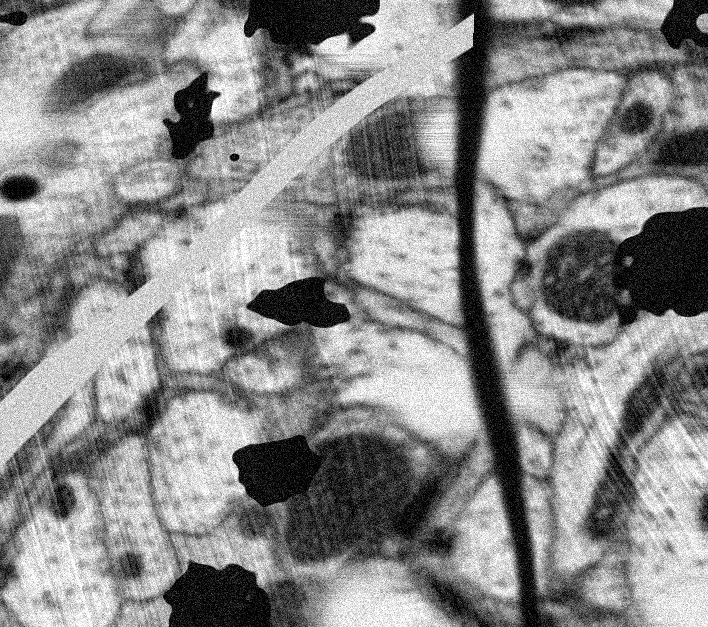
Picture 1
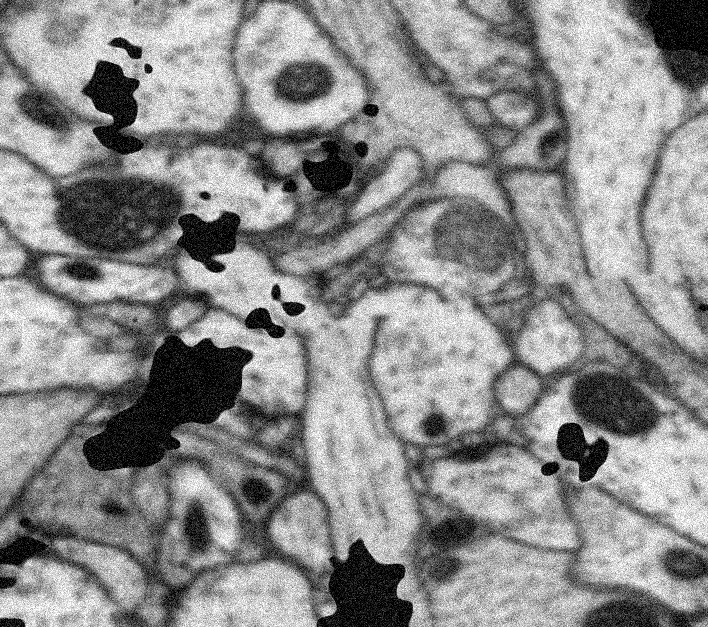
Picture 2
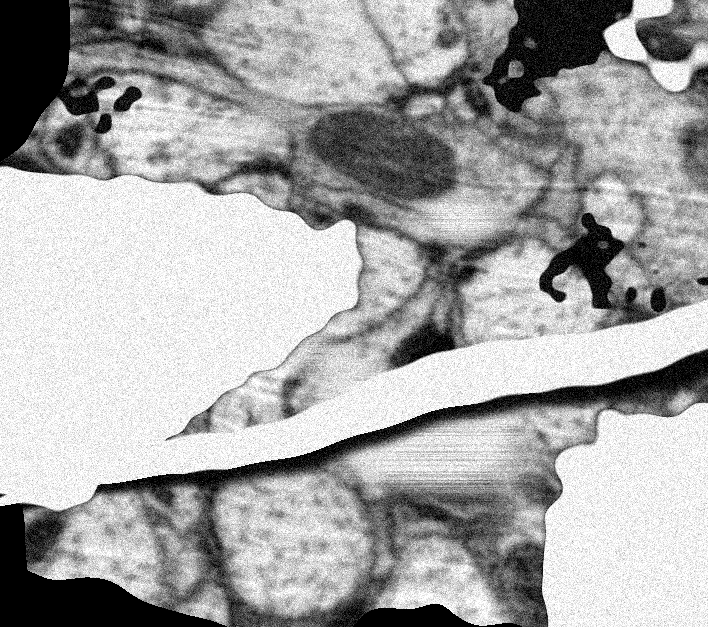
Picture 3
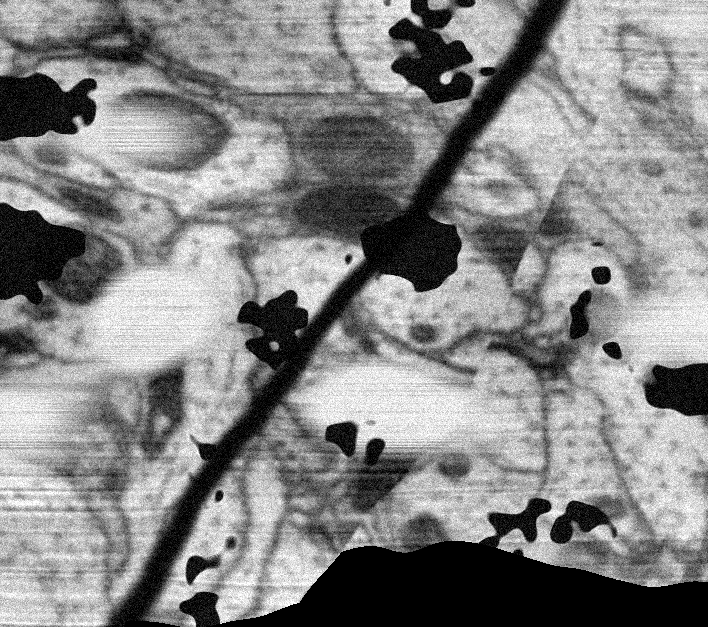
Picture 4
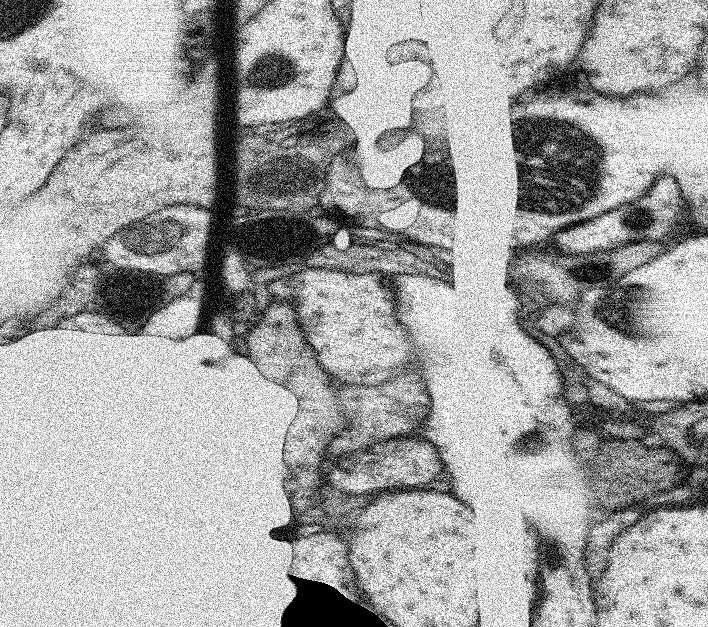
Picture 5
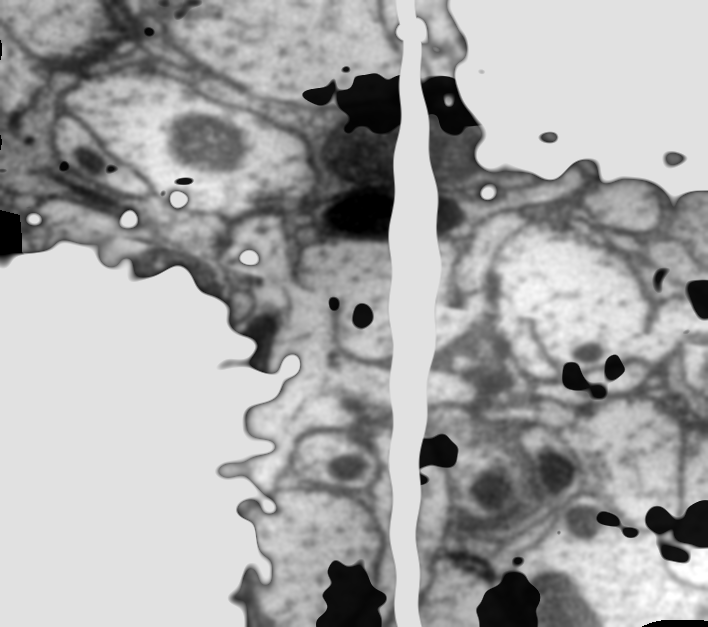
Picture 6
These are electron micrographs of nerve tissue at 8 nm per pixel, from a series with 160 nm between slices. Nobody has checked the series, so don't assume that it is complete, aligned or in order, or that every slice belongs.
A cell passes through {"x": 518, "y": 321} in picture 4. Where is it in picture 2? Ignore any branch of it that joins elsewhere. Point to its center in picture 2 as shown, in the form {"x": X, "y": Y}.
{"x": 517, "y": 390}

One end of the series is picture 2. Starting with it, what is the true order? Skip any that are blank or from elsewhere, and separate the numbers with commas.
2, 5, 4, 6, 3, 1

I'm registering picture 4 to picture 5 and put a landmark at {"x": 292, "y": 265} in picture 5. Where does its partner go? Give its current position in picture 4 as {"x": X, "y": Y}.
{"x": 339, "y": 235}

